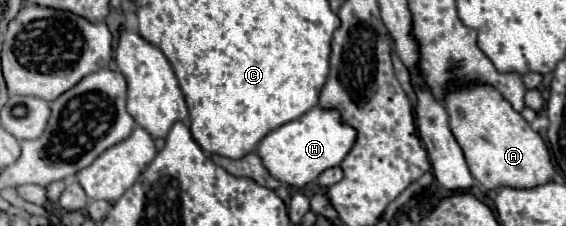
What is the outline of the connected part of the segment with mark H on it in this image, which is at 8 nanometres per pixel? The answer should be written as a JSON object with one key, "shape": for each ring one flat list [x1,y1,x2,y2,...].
{"shape":[[315,106,301,118,269,132,257,144,257,154,261,154,261,162,265,162,265,168,269,170,269,174,273,174,273,178,287,186,301,188,313,182,323,170,339,166,355,144,355,138,357,132,351,126,343,124,337,110,325,110,321,106]]}

